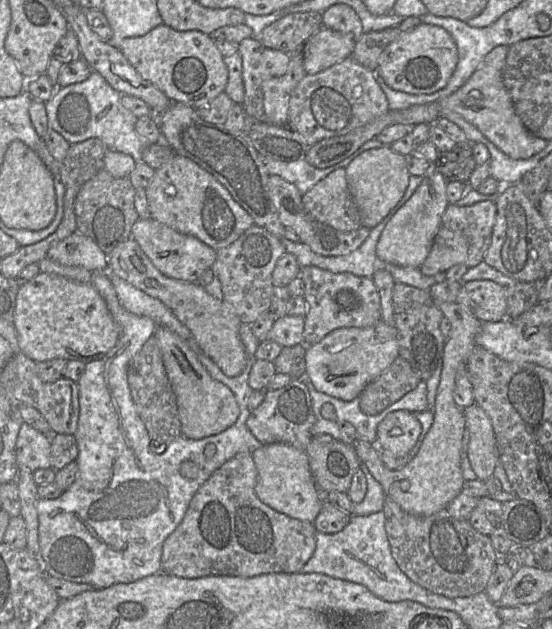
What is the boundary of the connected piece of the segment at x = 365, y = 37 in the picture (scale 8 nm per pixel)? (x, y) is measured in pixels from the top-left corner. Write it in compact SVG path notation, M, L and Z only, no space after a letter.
M408 17L396 26L381 31L362 33L351 53L352 59L366 69L376 72L379 58L384 49L391 42L412 30L420 23L420 18Z

